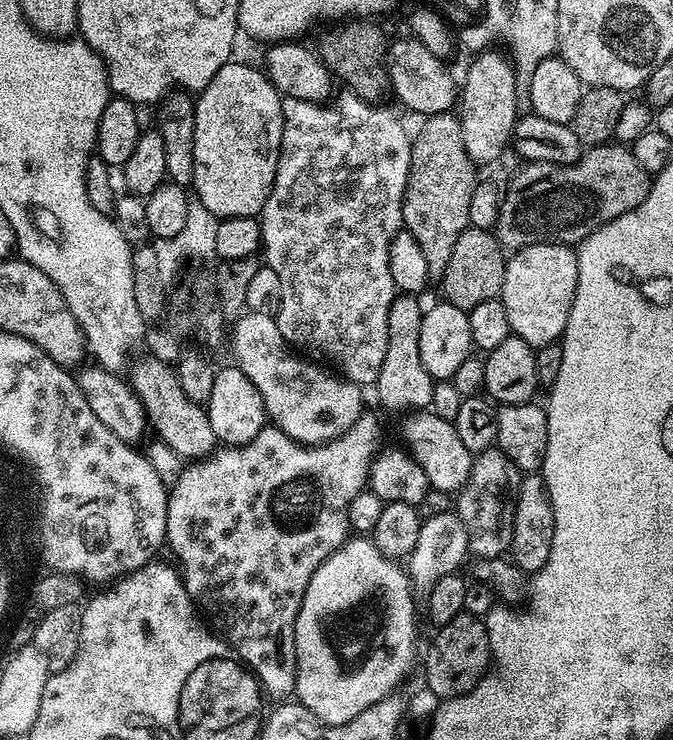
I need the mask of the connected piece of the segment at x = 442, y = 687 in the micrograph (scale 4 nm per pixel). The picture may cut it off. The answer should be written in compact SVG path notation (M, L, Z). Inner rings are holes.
M463 611L450 622L439 625L435 631L436 637L428 648L428 661L424 664L423 683L441 701L452 700L474 690L474 686L478 686L478 682L489 671L492 651L488 626L481 617Z

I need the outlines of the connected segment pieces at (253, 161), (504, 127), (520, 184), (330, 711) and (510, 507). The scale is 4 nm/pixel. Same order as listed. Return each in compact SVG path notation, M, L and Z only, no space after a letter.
M229 62L214 74L203 92L195 97L194 168L190 185L194 196L216 217L259 217L274 186L274 174L282 142L282 97L263 71L248 64Z
M481 51L473 60L476 61L469 66L464 80L462 76L462 87L458 92L458 108L464 111L464 116L459 117L459 122L462 126L462 142L466 146L466 154L477 165L483 166L498 159L503 154L504 147L513 143L518 119L518 85L511 61L499 51Z
M609 142L589 147L575 164L547 164L528 162L502 192L500 217L496 219L495 233L508 250L524 248L528 244L579 245L598 225L609 224L614 218L634 210L652 188L653 177L634 158L631 147Z
M349 538L344 541L341 548L310 578L310 586L306 586L306 594L302 598L302 606L298 610L298 618L294 622L294 646L296 647L296 691L295 699L303 704L305 708L310 709L317 718L324 724L349 724L362 710L374 706L382 698L393 695L396 688L404 680L404 675L412 668L412 659L416 656L416 648L412 643L416 640L416 608L417 601L412 598L412 586L408 583L408 573L403 567L400 568L395 559L390 556L384 556L376 549L376 545L368 538Z
M493 446L479 453L472 461L470 478L466 478L454 500L454 511L460 517L468 535L468 550L481 560L503 557L512 547L516 492L520 489L522 473L506 458L506 454Z

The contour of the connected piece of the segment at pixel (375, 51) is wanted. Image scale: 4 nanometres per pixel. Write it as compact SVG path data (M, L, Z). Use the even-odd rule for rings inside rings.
M364 18L353 19L351 22L345 23L343 26L340 26L340 27L345 26L345 28L340 28L340 29L337 30L337 32L330 33L329 36L326 37L325 40L321 42L320 48L318 47L318 55L319 55L320 59L324 61L324 64L328 67L328 69L331 70L333 77L335 77L335 79L337 81L345 80L345 82L348 83L349 90L352 91L352 92L349 92L349 93L351 93L351 95L353 97L355 97L355 99L357 99L357 100L366 100L366 101L369 101L369 102L383 101L383 100L380 100L380 99L383 98L384 91L386 91L387 88L388 88L388 91L389 91L389 88L390 88L390 76L389 76L389 80L388 80L387 74L384 73L384 55L386 55L387 52L390 52L390 40L389 40L389 44L388 44L387 38L384 37L383 30L380 29L379 26L376 25L376 24L379 24L379 23L369 22L367 19L364 19Z

